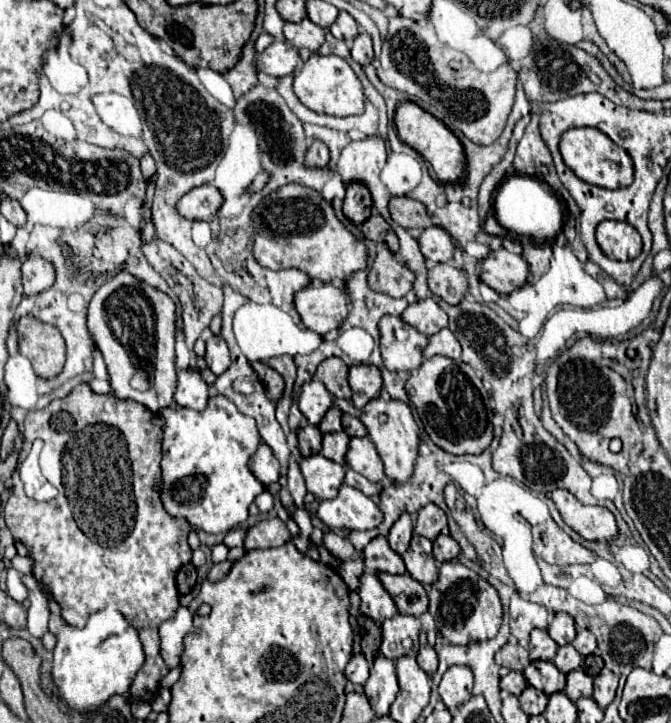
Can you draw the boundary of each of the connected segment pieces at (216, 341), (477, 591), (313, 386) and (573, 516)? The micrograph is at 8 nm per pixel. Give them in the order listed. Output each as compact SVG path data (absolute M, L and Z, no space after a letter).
M210 334L206 340L206 364L208 368L220 376L228 366L230 366L230 352L228 352L228 344L222 336Z
M456 558L440 566L438 582L432 586L428 598L430 614L436 620L436 628L450 644L464 646L470 642L488 640L496 636L502 624L502 604L496 588L488 584L482 576L478 576L474 570L460 564Z
M312 378L308 384L302 386L298 406L300 412L308 418L308 422L312 426L318 426L320 420L326 416L328 408L334 406L334 396L326 390L326 386L318 378Z
M564 488L552 492L552 500L560 510L564 522L588 540L610 540L616 536L614 514L600 506L586 506Z

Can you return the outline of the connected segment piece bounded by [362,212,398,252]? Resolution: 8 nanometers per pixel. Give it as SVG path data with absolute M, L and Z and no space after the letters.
M374 212L374 214L362 224L362 232L364 232L366 238L370 238L370 240L374 240L374 242L386 242L392 252L398 252L396 234L392 232L390 224L388 224L378 212Z

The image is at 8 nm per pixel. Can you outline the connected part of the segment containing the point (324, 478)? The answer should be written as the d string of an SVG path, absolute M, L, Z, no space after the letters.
M322 454L302 458L300 470L306 478L306 488L318 500L332 500L344 484L344 466L324 458Z

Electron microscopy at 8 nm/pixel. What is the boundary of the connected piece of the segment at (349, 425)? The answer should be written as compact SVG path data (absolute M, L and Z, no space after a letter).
M350 414L342 416L342 426L344 426L344 432L348 432L348 436L366 436L368 434L366 426L356 416L350 416Z

